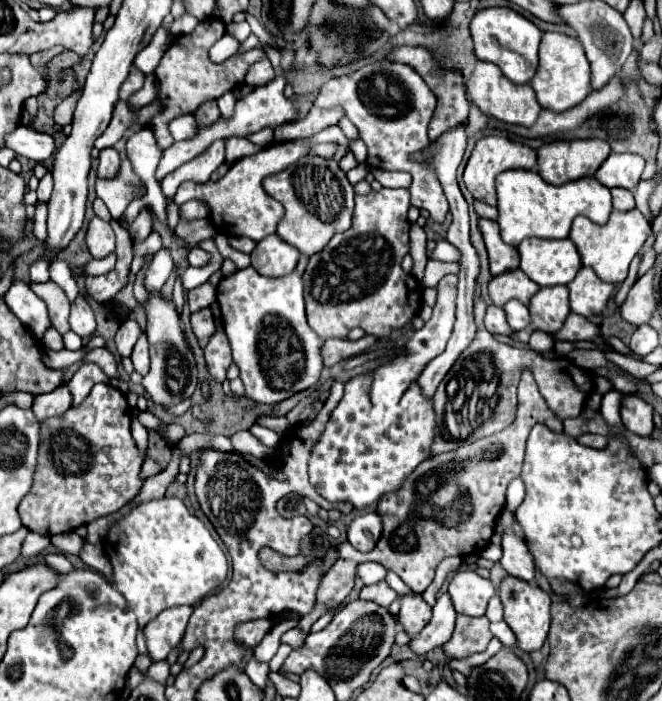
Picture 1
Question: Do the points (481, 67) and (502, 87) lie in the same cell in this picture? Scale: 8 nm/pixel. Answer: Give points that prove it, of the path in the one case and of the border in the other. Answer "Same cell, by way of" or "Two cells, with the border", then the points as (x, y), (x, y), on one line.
Same cell, by way of (500, 92)

